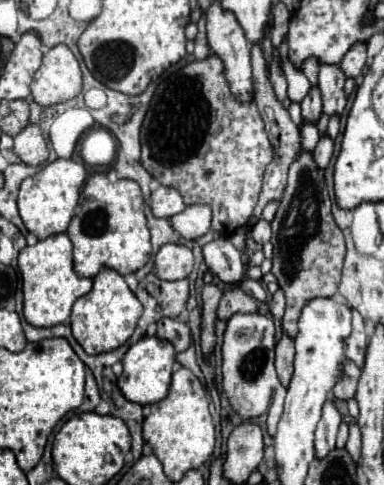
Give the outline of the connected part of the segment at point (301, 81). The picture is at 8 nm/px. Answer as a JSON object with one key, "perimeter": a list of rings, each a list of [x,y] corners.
{"perimeter":[[[286,37],[282,39],[278,49],[280,49],[280,59],[282,59],[282,69],[284,69],[284,75],[286,75],[286,81],[288,81],[288,97],[290,97],[290,101],[298,101],[300,103],[306,97],[308,89],[310,89],[310,81],[308,81],[308,77],[302,71],[294,69],[294,65],[290,63]]]}

